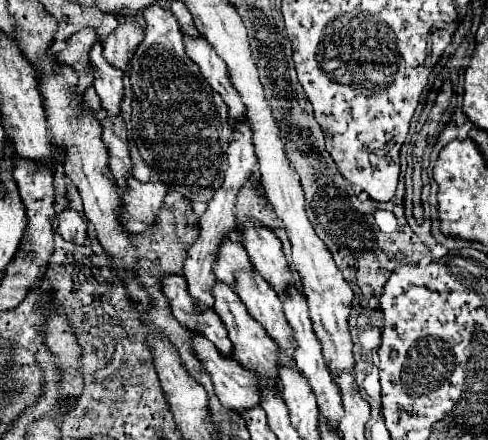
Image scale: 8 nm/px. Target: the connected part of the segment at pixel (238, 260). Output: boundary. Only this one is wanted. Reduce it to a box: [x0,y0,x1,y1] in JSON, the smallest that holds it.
[214,239,252,285]

